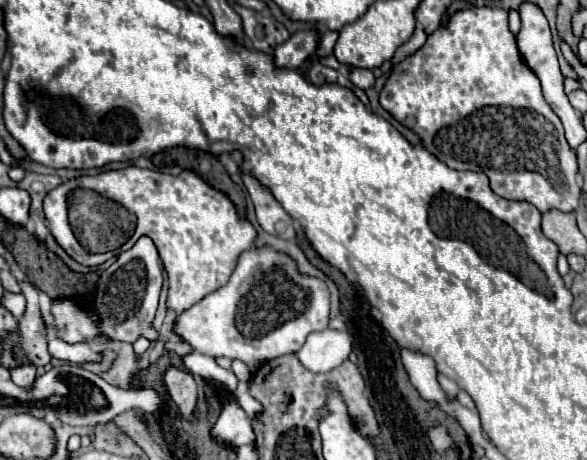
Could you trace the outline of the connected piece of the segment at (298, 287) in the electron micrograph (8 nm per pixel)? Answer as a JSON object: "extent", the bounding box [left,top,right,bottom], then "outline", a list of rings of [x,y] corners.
{"extent":[175,246,329,370],"outline":[[[271,246],[249,248],[237,258],[237,266],[225,286],[193,304],[183,316],[175,320],[175,334],[183,336],[197,352],[207,356],[227,356],[229,360],[241,360],[249,370],[257,370],[263,362],[279,358],[283,354],[297,352],[309,332],[319,332],[329,326],[329,288],[321,278],[301,274],[295,260]]]}

